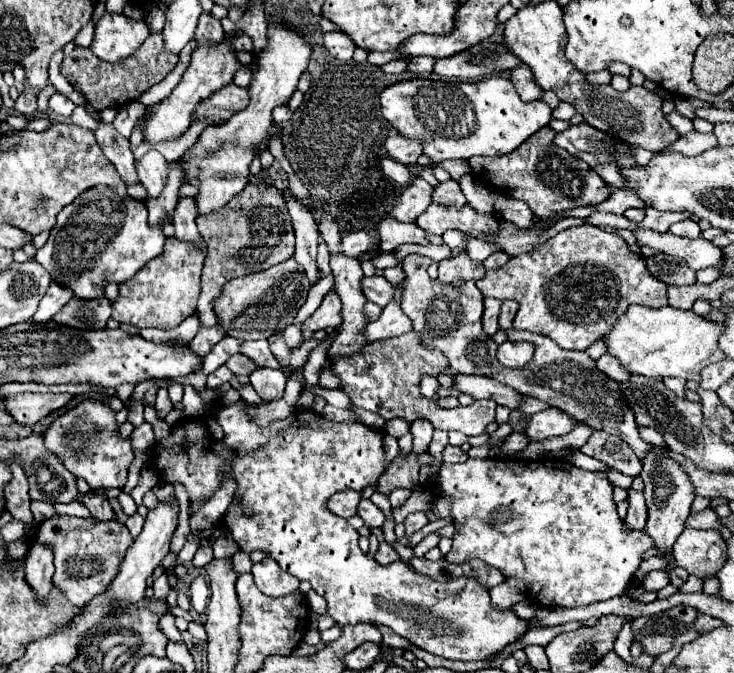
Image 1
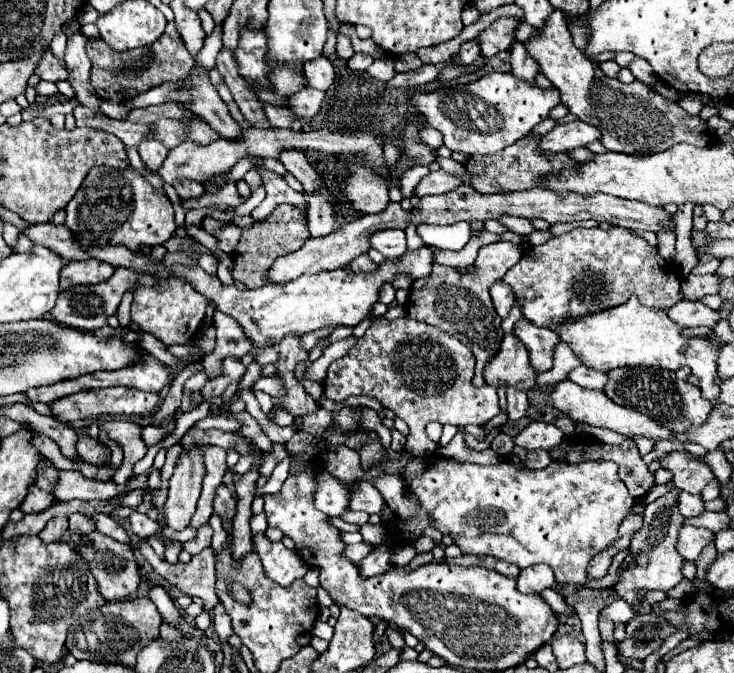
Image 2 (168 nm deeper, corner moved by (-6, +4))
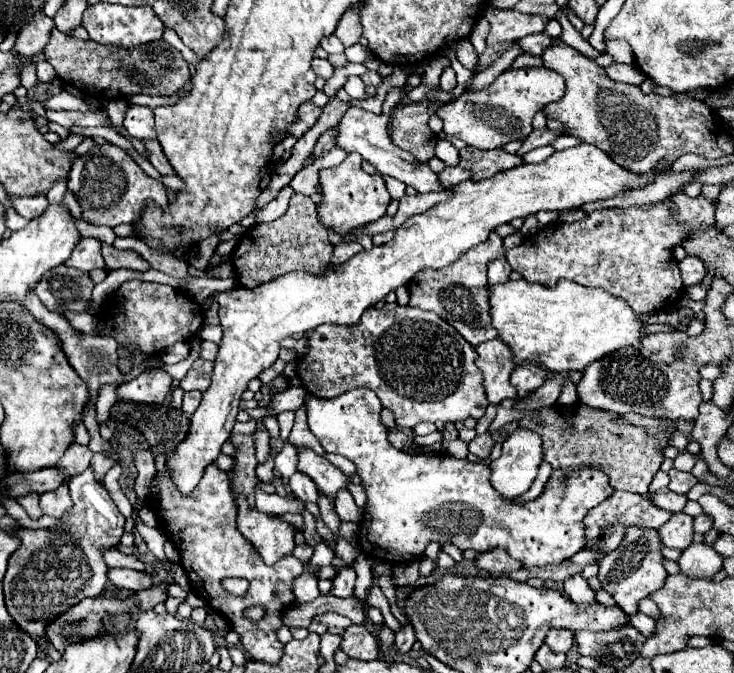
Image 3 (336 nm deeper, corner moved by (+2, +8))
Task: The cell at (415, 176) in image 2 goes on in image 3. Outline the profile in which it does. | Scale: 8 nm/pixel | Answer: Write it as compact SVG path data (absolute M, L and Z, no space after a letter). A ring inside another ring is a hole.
M347 154L347 158L335 166L319 172L319 184L323 190L323 200L319 204L319 220L339 232L347 234L353 232L377 218L381 218L387 210L387 204L391 202L391 196L387 192L387 186L379 174L367 174L361 168L361 158L357 154Z

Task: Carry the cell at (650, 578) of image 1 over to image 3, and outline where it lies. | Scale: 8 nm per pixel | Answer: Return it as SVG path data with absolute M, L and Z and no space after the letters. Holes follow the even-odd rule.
M551 630L545 638L545 644L553 650L553 652L563 652L569 654L571 646L573 646L573 632L569 630Z

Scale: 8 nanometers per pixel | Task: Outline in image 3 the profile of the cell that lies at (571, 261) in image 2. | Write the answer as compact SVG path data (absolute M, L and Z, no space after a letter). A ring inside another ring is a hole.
M673 194L669 200L677 208L675 216L669 212L669 206L657 204L649 210L595 210L583 222L549 224L527 236L521 246L507 250L505 258L531 284L553 288L557 280L565 278L625 298L637 314L665 310L683 292L683 280L671 248L687 234L715 224L715 202L703 196L689 198L687 194Z

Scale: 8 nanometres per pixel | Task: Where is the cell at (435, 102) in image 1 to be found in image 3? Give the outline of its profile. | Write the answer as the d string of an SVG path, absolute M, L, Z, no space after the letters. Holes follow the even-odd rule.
M509 68L495 82L483 90L465 90L459 98L437 108L437 116L443 120L443 132L447 136L461 138L467 146L489 150L503 144L527 138L533 130L531 122L537 110L543 110L549 102L555 102L565 92L565 80L547 68Z

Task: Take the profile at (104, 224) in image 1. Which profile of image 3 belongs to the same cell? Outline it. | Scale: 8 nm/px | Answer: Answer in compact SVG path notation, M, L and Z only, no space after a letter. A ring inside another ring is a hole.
M103 144L79 156L71 166L67 188L69 192L75 194L83 210L81 216L85 222L97 226L109 226L109 228L115 228L119 224L139 224L141 210L143 206L147 206L149 200L159 208L167 208L169 204L165 196L165 186L149 178L139 168L139 164L115 144Z

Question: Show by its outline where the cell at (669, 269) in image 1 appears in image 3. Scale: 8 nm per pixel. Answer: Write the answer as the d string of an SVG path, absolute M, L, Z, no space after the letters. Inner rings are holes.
M685 256L679 262L679 268L681 268L681 276L683 276L683 286L697 284L705 276L705 266L703 266L701 258L697 258L697 256Z

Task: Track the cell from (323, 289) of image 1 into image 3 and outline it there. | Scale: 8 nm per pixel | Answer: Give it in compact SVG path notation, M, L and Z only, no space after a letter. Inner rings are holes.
M199 340L199 358L203 358L203 360L209 360L209 362L215 362L217 350L219 350L219 348L217 348L217 344Z

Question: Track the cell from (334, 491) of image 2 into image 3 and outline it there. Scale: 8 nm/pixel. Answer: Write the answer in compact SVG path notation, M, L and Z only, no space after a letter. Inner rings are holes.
M295 472L291 478L289 478L289 486L293 490L293 494L303 500L303 502L319 502L319 490L315 488L315 482L303 474L303 472Z

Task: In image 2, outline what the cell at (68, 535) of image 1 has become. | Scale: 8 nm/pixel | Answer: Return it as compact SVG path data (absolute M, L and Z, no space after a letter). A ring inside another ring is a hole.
M93 532L93 534L87 534L87 536L93 544L91 546L75 544L75 548L91 564L91 572L95 572L95 578L99 582L99 592L105 596L105 600L113 602L113 600L121 600L121 598L135 594L135 590L139 588L141 576L139 576L139 568L137 568L137 562L135 562L133 548L129 544L121 544L121 542L109 538L101 532Z

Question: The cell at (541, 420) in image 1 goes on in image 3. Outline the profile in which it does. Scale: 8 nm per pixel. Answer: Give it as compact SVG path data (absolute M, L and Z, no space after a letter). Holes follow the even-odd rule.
M517 428L505 442L503 454L491 462L491 484L505 498L517 498L529 490L543 460L539 434Z

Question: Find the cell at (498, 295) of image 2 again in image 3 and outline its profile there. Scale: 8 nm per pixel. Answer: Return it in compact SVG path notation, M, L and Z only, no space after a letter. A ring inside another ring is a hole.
M499 258L499 260L493 260L489 264L489 284L505 284L509 280L509 274L511 274L511 266L505 258Z

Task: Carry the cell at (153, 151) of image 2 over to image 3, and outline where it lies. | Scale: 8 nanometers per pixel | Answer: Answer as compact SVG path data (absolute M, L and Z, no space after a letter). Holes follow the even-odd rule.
M131 106L127 110L125 122L123 122L125 130L129 132L129 136L137 138L137 140L155 140L155 124L153 124L153 110L145 108L145 106Z

